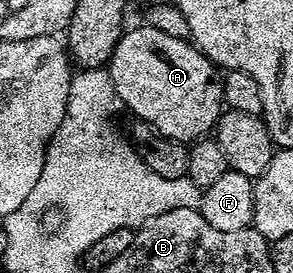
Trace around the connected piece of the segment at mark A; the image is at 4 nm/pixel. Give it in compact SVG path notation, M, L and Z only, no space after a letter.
M136 26L125 29L112 58L106 65L110 80L114 80L117 99L139 121L150 124L162 136L176 142L191 144L198 138L211 135L220 119L224 104L224 83L216 63L206 57L187 37L179 38L168 30L156 26Z

